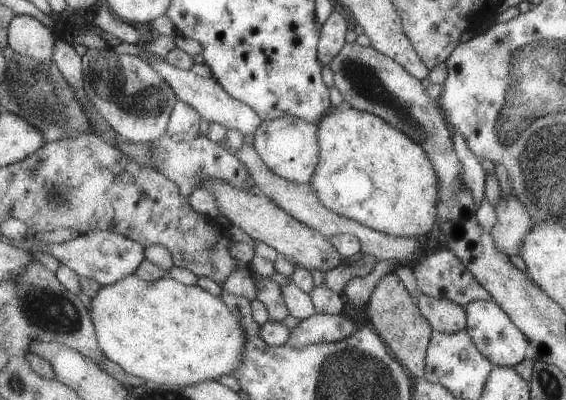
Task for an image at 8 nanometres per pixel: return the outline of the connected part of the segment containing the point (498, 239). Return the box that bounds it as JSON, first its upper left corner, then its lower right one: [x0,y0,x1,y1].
[489,190,534,258]

